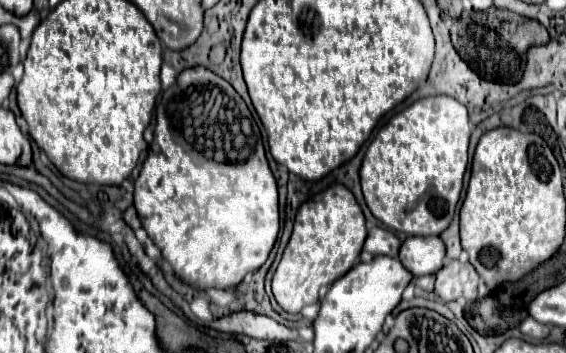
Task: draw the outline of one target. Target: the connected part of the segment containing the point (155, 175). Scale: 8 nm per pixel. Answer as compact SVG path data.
M192 66L190 70L182 70L176 76L174 86L166 88L160 94L160 102L156 106L156 126L154 126L154 140L148 148L148 158L142 164L140 176L134 182L134 208L138 212L138 218L142 222L142 226L146 228L148 236L154 240L154 244L160 248L162 256L172 264L176 276L180 276L184 282L188 284L198 284L202 290L206 288L234 288L242 282L242 278L260 268L272 246L274 240L278 236L280 230L280 218L278 218L278 190L276 190L276 180L270 172L266 154L264 154L264 146L262 146L262 136L260 136L260 128L252 116L252 112L248 110L246 102L240 98L240 94L230 86L230 82L226 82L224 78L218 78L212 70L206 70L204 66Z

